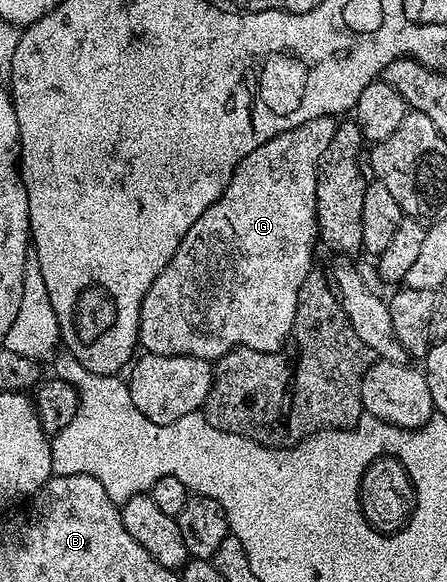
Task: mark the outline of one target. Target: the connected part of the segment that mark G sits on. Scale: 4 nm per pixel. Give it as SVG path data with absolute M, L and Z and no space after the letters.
M332 117L313 118L293 130L285 130L285 134L277 134L277 138L269 138L269 142L257 146L253 154L249 154L241 161L229 186L225 186L221 198L217 198L217 202L213 202L213 206L209 206L209 210L205 210L205 214L201 214L201 218L197 218L197 222L189 226L189 234L185 234L181 246L177 246L177 254L173 254L169 266L165 266L165 270L157 274L157 282L149 286L141 302L139 314L139 344L144 353L152 356L192 356L214 362L235 348L245 348L248 352L277 352L286 345L297 314L297 294L301 290L301 282L305 282L305 278L313 270L311 259L315 256L315 240L317 244L319 236L319 219L315 209L317 166L325 146L329 146L329 142L333 140L335 126L336 121Z

